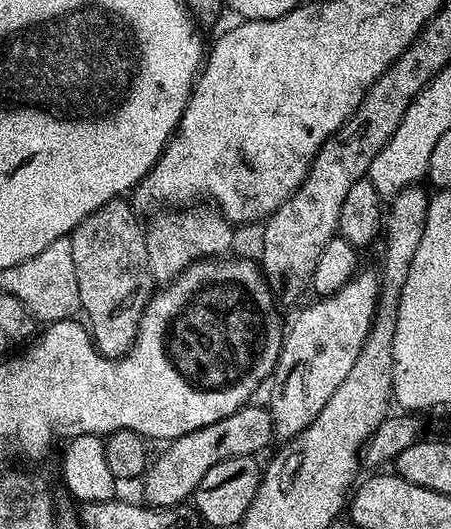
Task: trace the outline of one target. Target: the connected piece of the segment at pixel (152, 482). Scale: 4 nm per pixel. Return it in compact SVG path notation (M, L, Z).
M246 404L239 407L235 412L231 412L231 416L223 416L223 420L215 420L215 424L207 424L203 428L199 428L195 432L187 432L183 436L179 436L178 438L172 439L168 443L169 446L165 451L162 452L161 455L154 457L152 461L150 461L149 469L145 471L143 475L143 483L145 482L145 498L144 501L148 503L150 507L156 508L159 506L181 506L185 501L192 499L194 492L197 490L197 485L199 484L199 480L203 480L203 476L207 476L207 471L211 468L215 468L215 464L219 464L223 460L227 460L228 458L234 458L235 456L247 456L248 458L260 455L260 450L264 448L265 445L268 444L269 441L274 441L275 435L273 432L273 417L268 412L268 409L264 405L261 406L253 406L254 404Z

